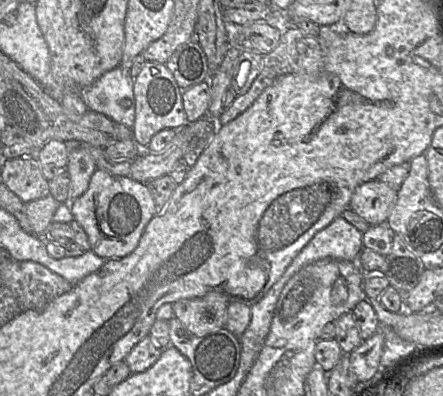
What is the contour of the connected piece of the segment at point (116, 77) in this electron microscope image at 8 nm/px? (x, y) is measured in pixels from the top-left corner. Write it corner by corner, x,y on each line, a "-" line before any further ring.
121,65
105,72
90,86
78,89
78,93
87,109
101,113
113,122
121,123
132,128
135,121
135,101
133,85
134,79
130,75
130,69

